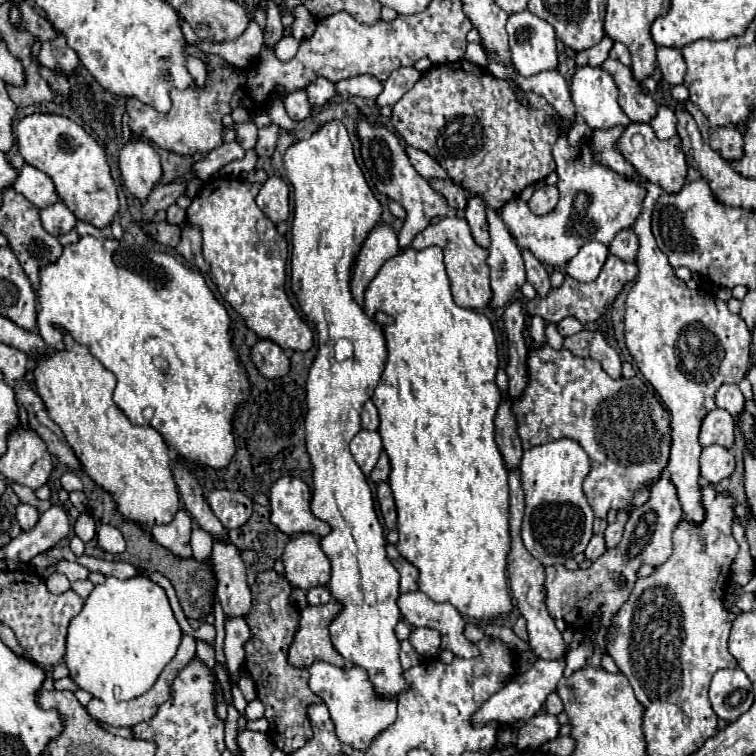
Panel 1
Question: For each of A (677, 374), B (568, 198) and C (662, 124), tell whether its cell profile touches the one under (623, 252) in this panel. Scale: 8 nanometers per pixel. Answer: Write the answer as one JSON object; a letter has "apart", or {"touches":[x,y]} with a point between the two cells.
{"A":{"touches":[637,242]},"B":{"touches":[617,232]},"C":"apart"}

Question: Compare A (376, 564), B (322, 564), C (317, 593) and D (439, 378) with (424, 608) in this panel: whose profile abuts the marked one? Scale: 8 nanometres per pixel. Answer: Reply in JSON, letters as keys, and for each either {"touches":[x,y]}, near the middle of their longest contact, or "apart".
{"A":{"touches":[399,606]},"B":"apart","C":"apart","D":{"touches":[442,602]}}

